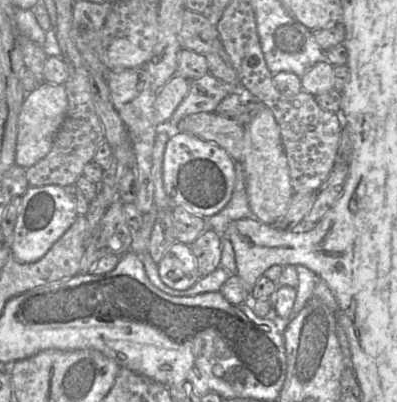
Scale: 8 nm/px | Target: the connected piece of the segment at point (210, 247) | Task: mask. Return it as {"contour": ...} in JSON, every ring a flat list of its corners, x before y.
{"contour":[[210,227,199,235,190,248,197,261,199,278,221,266,222,236]]}

